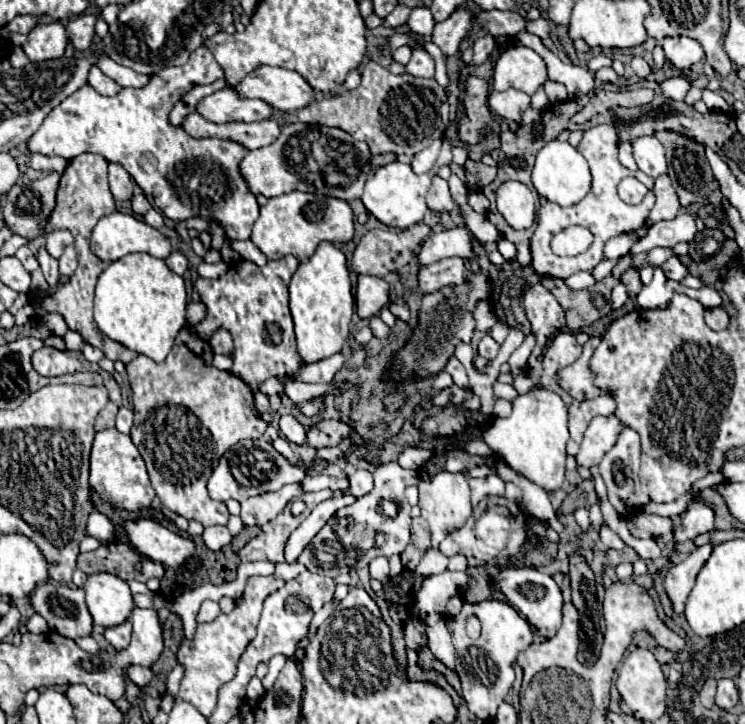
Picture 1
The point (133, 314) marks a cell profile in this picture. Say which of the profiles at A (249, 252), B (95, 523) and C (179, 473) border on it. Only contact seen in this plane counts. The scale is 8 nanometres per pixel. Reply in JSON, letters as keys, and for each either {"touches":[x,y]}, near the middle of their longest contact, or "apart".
{"A":"apart","B":"apart","C":{"touches":[167,354]}}

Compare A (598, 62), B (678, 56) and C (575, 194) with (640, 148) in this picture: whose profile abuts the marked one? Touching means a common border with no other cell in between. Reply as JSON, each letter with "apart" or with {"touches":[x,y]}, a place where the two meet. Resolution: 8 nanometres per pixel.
{"A":"apart","B":"apart","C":"apart"}

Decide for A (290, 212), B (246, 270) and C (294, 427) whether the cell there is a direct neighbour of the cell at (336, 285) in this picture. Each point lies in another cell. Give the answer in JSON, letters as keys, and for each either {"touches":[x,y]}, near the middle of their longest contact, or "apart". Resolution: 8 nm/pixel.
{"A":{"touches":[317,248]},"B":{"touches":[292,317]},"C":"apart"}

